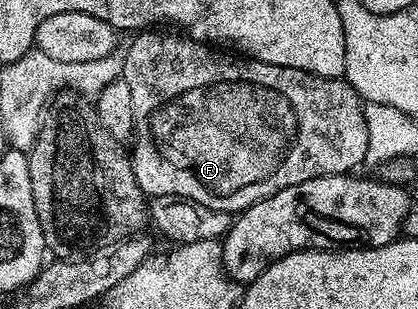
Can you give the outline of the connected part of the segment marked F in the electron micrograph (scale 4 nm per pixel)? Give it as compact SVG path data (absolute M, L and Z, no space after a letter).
M143 30L127 52L122 53L123 72L121 79L129 82L129 91L133 94L133 118L135 119L135 135L129 155L135 177L144 196L173 196L180 200L190 200L193 204L209 206L209 210L221 210L238 214L244 208L253 206L273 194L277 190L285 190L285 186L297 186L297 182L309 182L309 178L322 176L342 176L350 173L358 164L362 165L366 158L366 147L369 146L369 132L366 129L366 118L363 113L364 101L356 94L355 87L346 79L330 80L317 74L309 74L305 70L293 70L289 66L273 66L269 62L240 58L228 54L218 47L205 44L202 40L192 40L183 34L170 36L167 30Z

